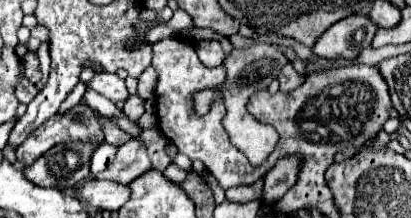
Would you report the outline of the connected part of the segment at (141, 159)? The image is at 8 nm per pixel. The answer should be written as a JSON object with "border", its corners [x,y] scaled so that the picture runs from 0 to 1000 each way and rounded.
{"border":[[[319,633],[314,651],[304,651],[285,688],[275,743],[246,798],[236,798],[231,817],[309,844],[309,835],[328,826],[333,807],[343,807],[358,780],[367,780],[367,734],[353,697],[353,670]]]}

